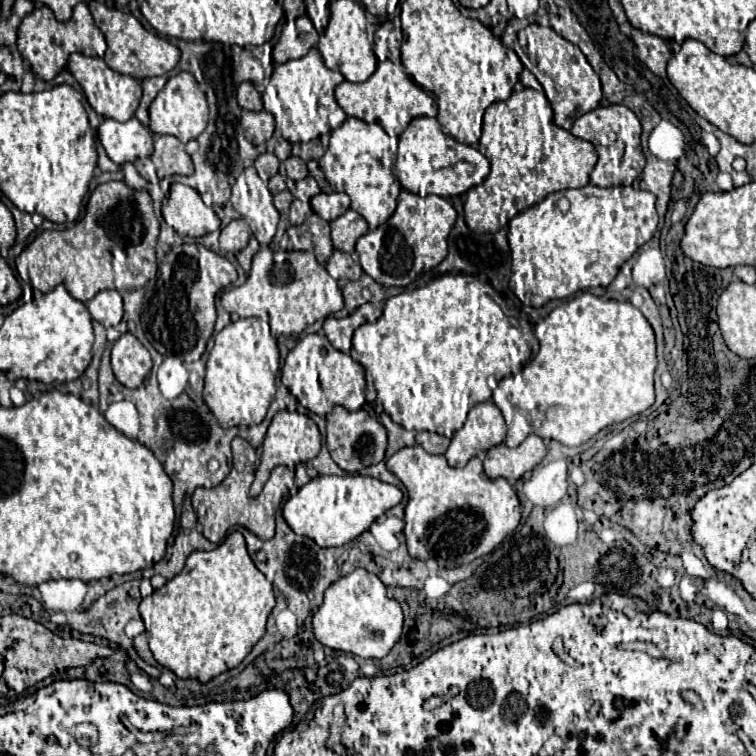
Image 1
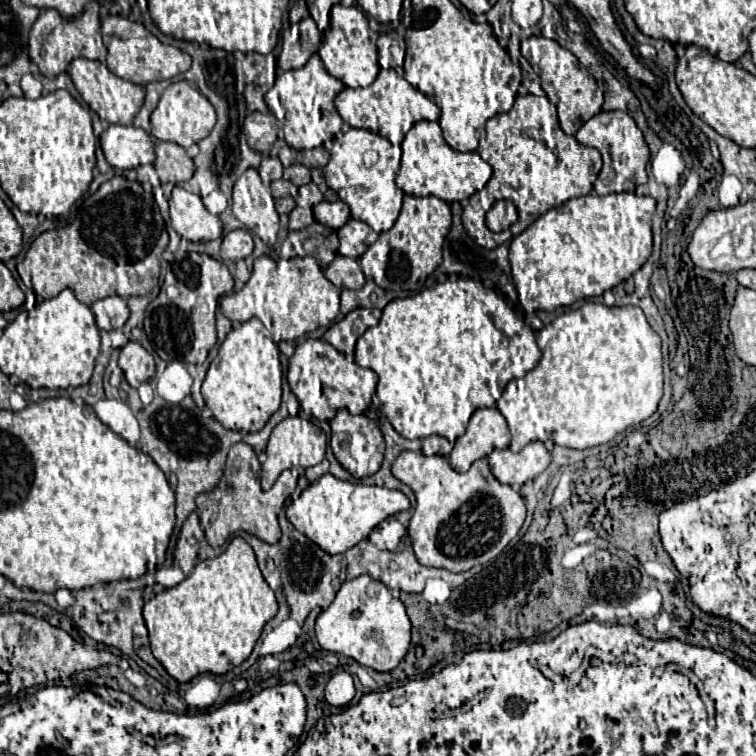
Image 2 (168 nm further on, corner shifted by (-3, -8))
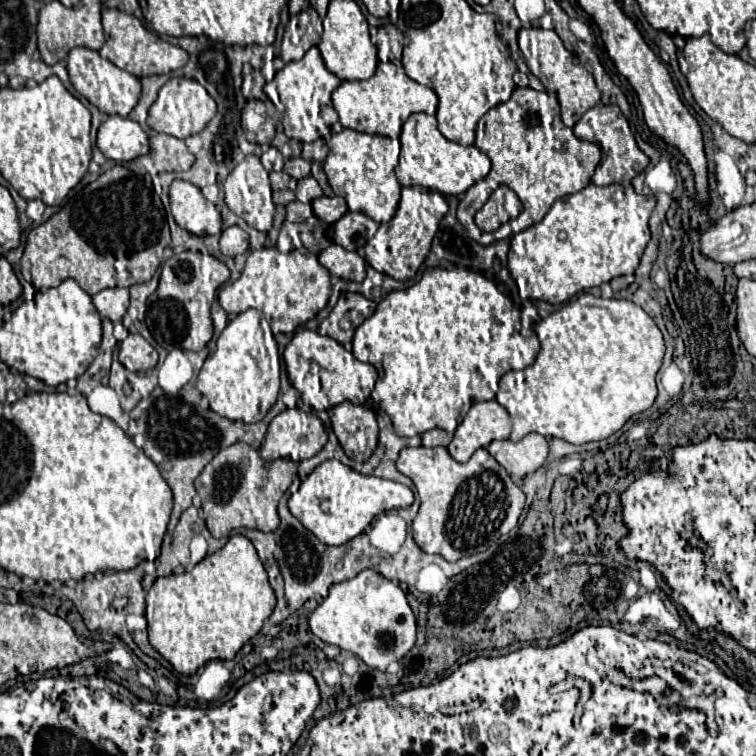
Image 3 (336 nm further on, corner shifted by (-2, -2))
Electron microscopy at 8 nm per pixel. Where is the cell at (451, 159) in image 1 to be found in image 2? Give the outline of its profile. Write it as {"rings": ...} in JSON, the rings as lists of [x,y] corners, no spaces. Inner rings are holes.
{"rings":[[[431,121],[415,123],[411,131],[405,135],[401,149],[403,149],[403,157],[401,157],[396,185],[407,195],[415,195],[415,197],[433,195],[447,203],[465,201],[475,191],[481,191],[491,177],[491,167],[479,157],[479,153],[475,151],[461,153],[445,143],[439,123],[431,123]]]}

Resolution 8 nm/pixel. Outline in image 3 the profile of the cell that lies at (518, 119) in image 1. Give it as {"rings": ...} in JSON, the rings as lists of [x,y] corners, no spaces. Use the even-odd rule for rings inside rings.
{"rings":[[[516,87],[510,101],[496,105],[482,117],[476,129],[474,145],[490,157],[492,169],[482,181],[474,183],[464,193],[456,215],[464,229],[470,233],[470,237],[482,245],[504,239],[504,233],[500,237],[494,237],[496,233],[484,233],[474,223],[476,211],[488,201],[490,193],[496,187],[508,185],[512,191],[516,191],[524,205],[522,215],[506,223],[510,233],[516,235],[530,225],[540,223],[556,199],[582,191],[590,183],[594,169],[602,157],[596,143],[578,139],[572,129],[562,123],[556,95],[546,91],[534,91],[530,87]]]}

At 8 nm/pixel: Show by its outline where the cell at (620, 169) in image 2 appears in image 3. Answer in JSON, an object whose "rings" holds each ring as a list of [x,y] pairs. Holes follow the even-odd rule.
{"rings":[[[602,103],[594,105],[592,109],[588,109],[582,115],[582,119],[574,125],[572,131],[578,139],[594,141],[600,145],[602,161],[596,167],[596,173],[592,177],[592,183],[596,183],[596,185],[612,185],[612,183],[622,183],[624,179],[634,179],[650,163],[650,159],[638,149],[634,135],[630,131],[630,125],[628,125],[626,117],[622,115],[622,111],[618,109],[618,105],[602,105]]]}

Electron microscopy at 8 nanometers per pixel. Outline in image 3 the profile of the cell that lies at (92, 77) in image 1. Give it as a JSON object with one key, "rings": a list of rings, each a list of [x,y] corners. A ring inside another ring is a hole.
{"rings":[[[74,47],[68,53],[66,69],[70,73],[70,81],[72,81],[74,89],[82,97],[86,97],[92,105],[96,105],[102,113],[126,117],[136,107],[136,103],[140,99],[140,91],[142,91],[140,79],[130,75],[124,69],[118,69],[114,63],[100,57],[98,51],[92,51],[92,49],[86,49],[86,47]]]}

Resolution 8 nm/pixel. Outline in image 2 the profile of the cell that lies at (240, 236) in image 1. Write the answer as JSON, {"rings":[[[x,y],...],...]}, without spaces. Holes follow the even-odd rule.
{"rings":[[[235,229],[223,237],[221,243],[221,259],[223,261],[239,261],[253,253],[253,237],[245,229]]]}

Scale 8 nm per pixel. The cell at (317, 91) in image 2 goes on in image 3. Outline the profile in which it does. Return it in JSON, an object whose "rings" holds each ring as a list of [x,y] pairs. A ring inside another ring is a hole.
{"rings":[[[316,47],[306,51],[306,55],[298,61],[288,63],[276,77],[264,86],[269,100],[282,113],[282,125],[286,137],[296,139],[300,143],[310,143],[320,137],[330,137],[330,125],[338,121],[338,113],[332,107],[332,91],[340,85],[340,79],[330,73],[322,61],[322,55]]]}

